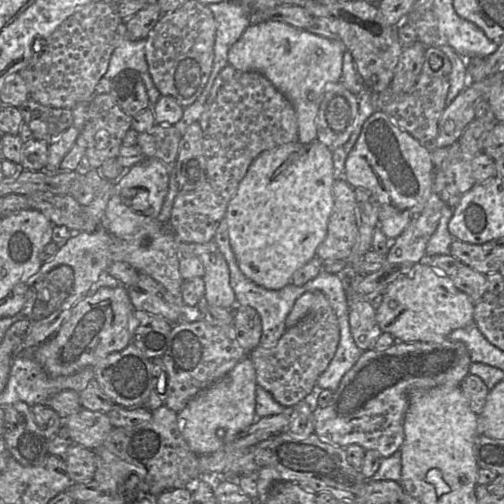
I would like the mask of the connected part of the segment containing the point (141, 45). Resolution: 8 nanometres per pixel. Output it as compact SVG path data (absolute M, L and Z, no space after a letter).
M127 36L119 42L111 55L106 73L96 86L96 94L109 93L115 77L126 69L133 69L140 74L151 105L154 106L157 103L161 94L149 72L149 66L146 60L146 43L146 39L133 41Z

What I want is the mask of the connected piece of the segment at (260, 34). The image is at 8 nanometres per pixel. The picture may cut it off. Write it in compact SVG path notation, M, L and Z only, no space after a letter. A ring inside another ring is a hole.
M266 21L250 25L232 45L228 62L242 72L263 74L293 105L299 142L309 144L317 139L317 116L328 83L339 82L343 56L347 51L340 39L328 39L286 23Z

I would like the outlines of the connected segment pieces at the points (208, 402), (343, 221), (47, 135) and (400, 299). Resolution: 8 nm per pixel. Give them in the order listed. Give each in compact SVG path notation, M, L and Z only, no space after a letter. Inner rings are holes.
M247 355L224 377L196 394L177 413L179 431L191 451L197 455L213 453L234 441L236 436L256 419L257 374L254 363Z
M347 180L333 183L334 209L328 223L328 232L317 249L323 262L347 259L358 239L356 222L356 195Z
M30 97L18 109L34 138L48 144L54 142L73 124L71 109L45 106Z
M420 261L387 287L382 298L378 300L376 320L383 332L391 334L398 341L442 342L449 338L453 330L464 328L475 322L474 307L475 303L466 293L455 286L451 277L441 274L429 264Z

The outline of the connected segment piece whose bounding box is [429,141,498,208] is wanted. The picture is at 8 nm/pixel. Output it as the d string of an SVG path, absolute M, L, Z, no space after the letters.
M458 141L447 147L429 147L433 171L433 191L451 208L460 203L462 197L476 184L498 175L495 160L485 153L463 155Z

